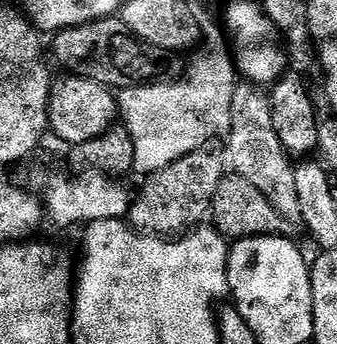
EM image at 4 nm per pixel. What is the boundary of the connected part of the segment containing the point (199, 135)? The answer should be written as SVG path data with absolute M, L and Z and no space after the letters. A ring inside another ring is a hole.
M219 30L206 31L205 46L207 42L211 50L194 55L196 58L189 62L182 80L164 80L118 91L119 113L133 136L135 154L180 154L183 158L187 146L202 150L210 143L207 142L210 138L230 131L237 67L232 55L223 51L225 34Z

